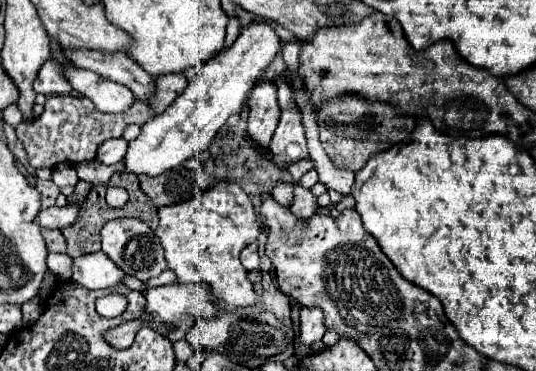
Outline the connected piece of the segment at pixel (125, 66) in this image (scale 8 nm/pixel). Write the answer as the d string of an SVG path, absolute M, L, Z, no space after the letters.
M63 48L63 56L77 68L93 70L113 82L119 82L127 86L135 98L147 102L155 92L155 78L139 64L131 62L131 58L125 52L99 52L99 50L87 50L87 48Z

